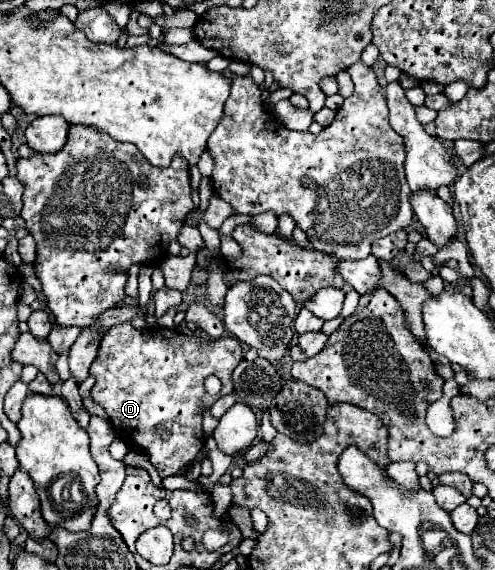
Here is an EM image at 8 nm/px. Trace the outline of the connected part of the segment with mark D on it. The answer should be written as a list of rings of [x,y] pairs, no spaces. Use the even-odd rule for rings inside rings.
[[[132,324],[112,326],[104,338],[98,352],[96,362],[90,366],[90,374],[96,384],[92,388],[92,398],[98,402],[110,416],[110,422],[116,434],[132,448],[146,450],[150,454],[150,462],[156,466],[158,474],[174,476],[182,468],[188,468],[196,454],[204,448],[204,432],[202,432],[202,410],[210,408],[220,396],[230,394],[232,388],[232,372],[242,360],[242,346],[232,336],[222,336],[218,340],[192,338],[180,334],[176,330],[154,328],[154,330],[136,330]],[[214,374],[222,382],[222,390],[216,396],[210,396],[204,390],[204,380]]]

